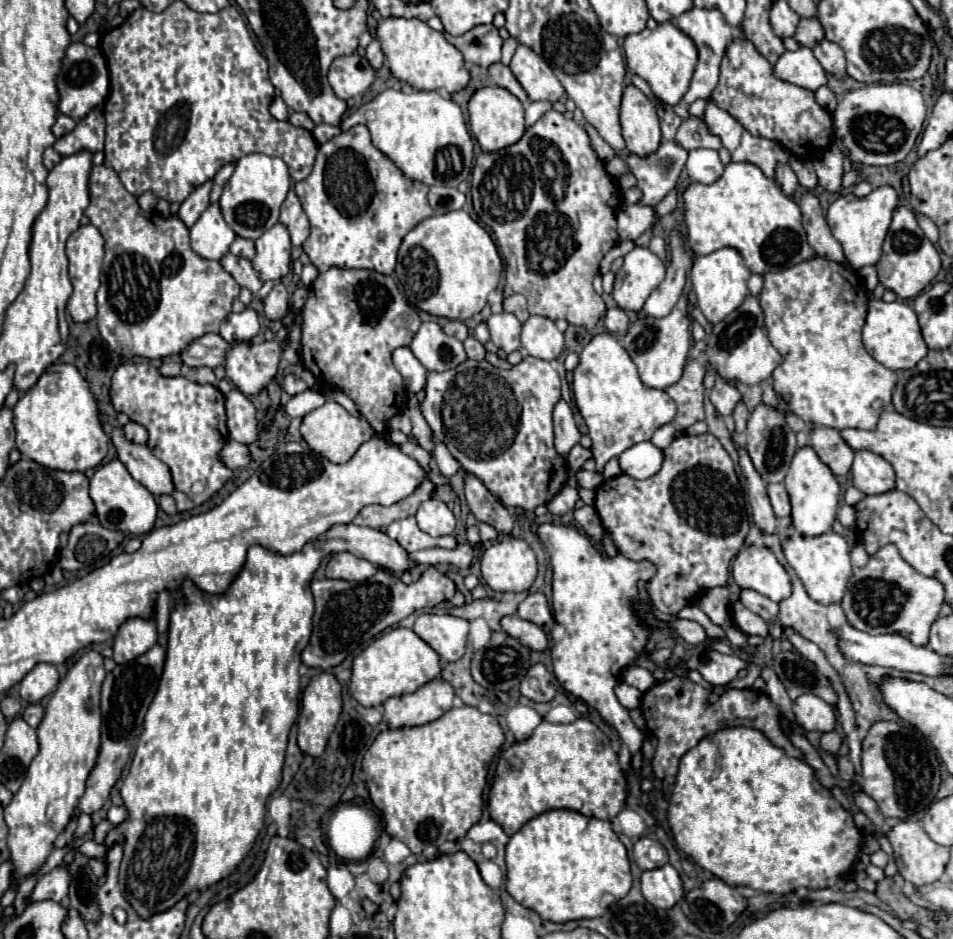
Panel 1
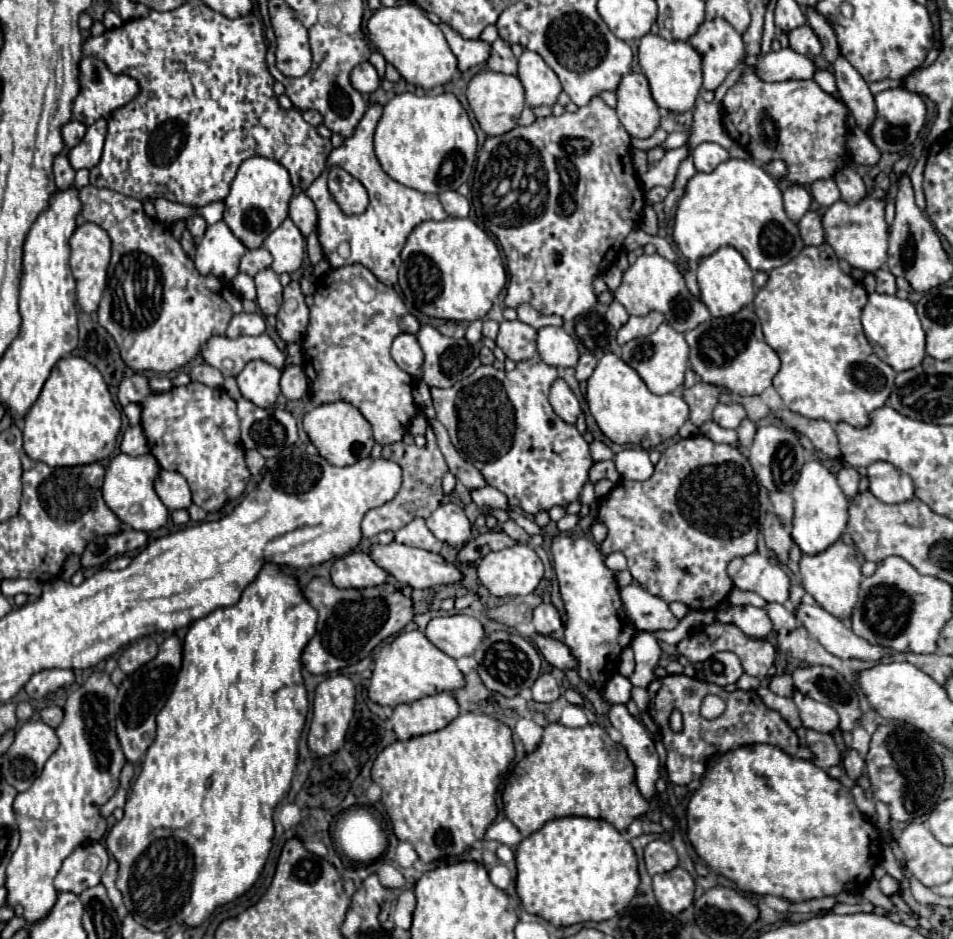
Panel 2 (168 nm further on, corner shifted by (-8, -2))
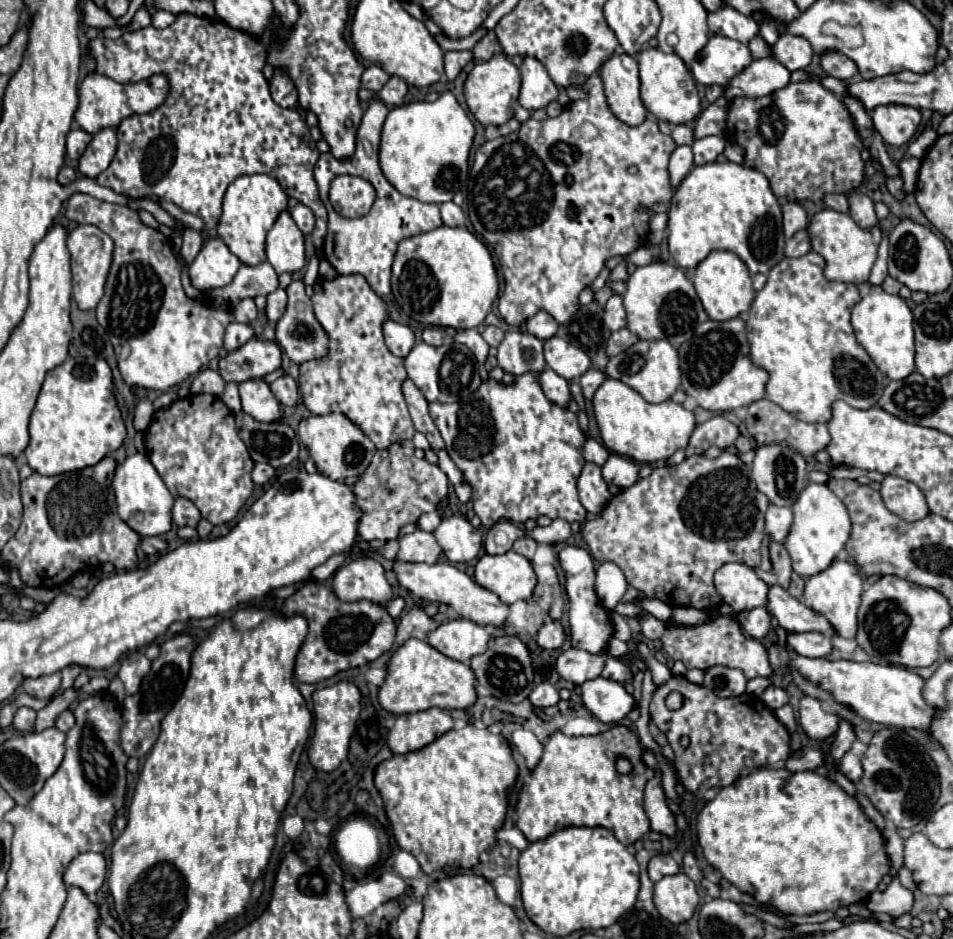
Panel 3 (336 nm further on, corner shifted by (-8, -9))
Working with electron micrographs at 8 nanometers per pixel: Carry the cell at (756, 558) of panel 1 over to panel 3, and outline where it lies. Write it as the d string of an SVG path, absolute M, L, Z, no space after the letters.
M726 563L714 573L716 593L734 613L766 605L768 585L756 577L754 569L742 563Z

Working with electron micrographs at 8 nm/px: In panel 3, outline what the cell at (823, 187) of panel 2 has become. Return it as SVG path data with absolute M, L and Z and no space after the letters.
M836 193L826 195L826 197L824 197L824 203L826 203L830 209L840 211L840 213L848 213L848 211L850 211L850 205L848 205L846 195L836 195Z

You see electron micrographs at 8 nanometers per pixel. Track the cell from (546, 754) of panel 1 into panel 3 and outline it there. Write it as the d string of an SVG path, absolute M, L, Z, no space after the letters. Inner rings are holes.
M614 725L606 733L592 737L568 737L556 731L544 745L544 755L532 771L530 783L522 789L516 813L518 829L526 839L540 841L564 827L606 827L614 831L622 845L640 841L650 831L650 821L642 807L642 787L654 777L654 769L642 761L642 745L626 725ZM618 755L634 763L634 773L620 775L614 767Z

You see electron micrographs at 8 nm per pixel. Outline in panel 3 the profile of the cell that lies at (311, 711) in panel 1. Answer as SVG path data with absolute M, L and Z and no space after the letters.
M340 681L336 685L314 691L312 701L314 701L314 737L312 747L308 751L308 759L318 771L334 771L348 755L350 737L356 729L356 721L360 715L360 691L354 683Z

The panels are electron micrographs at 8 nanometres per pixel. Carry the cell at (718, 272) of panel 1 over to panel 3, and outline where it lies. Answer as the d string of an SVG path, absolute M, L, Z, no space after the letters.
M712 251L696 267L692 283L696 287L696 293L702 301L708 317L714 321L728 321L728 319L734 319L734 317L746 313L756 297L756 291L752 287L752 279L750 279L750 271L746 269L744 261L730 251Z

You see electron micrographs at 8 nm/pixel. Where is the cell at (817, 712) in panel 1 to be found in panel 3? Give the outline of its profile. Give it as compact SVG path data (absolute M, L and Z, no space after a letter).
M802 697L800 709L798 709L798 721L804 729L804 733L812 741L824 741L830 735L836 733L840 719L832 713L826 713L818 699L814 697Z

